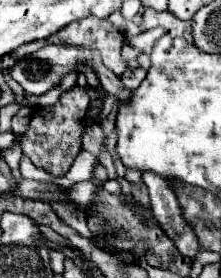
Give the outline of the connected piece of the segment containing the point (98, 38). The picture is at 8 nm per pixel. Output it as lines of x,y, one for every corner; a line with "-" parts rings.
86,17
80,21
74,21
72,25
66,25
52,37
48,37
48,43
68,43
68,45
82,45
86,54
78,57
78,62
87,64
90,51
100,51
102,63
114,71
116,75
122,75
126,69
126,63
120,57
120,47
124,43
124,35
112,27
108,19
96,19

